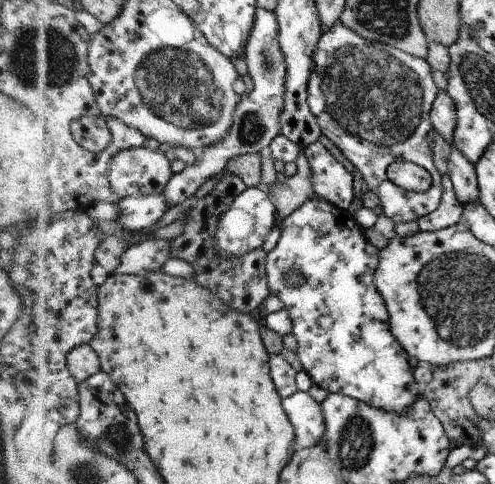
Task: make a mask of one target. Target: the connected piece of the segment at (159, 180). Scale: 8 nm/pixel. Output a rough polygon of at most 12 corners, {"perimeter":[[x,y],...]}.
{"perimeter":[[159,148],[113,157],[111,186],[121,198],[165,194],[176,175]]}

